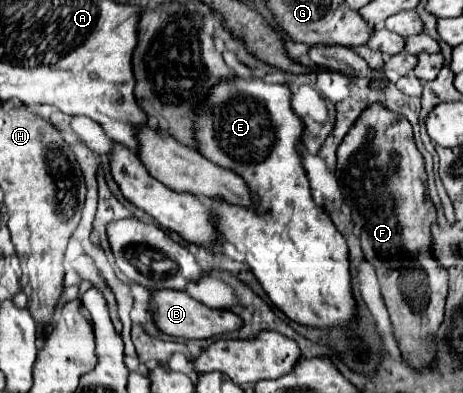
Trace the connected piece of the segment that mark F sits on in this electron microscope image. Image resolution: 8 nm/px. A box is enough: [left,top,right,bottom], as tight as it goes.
[335,105,447,365]

